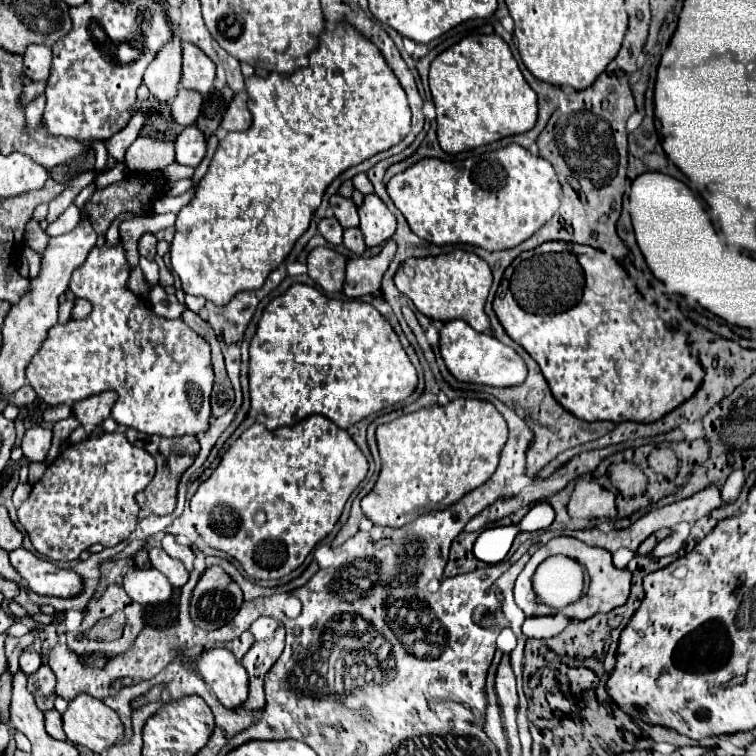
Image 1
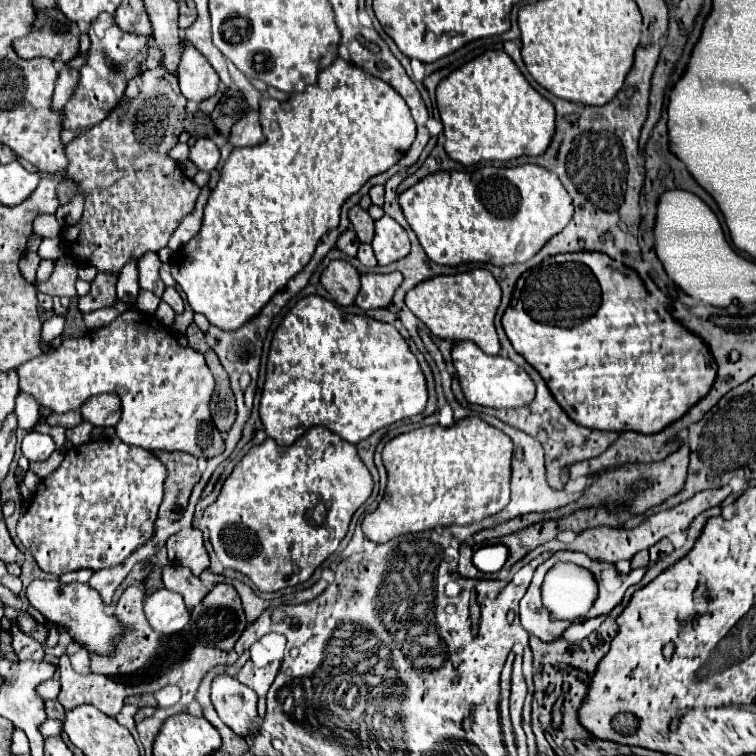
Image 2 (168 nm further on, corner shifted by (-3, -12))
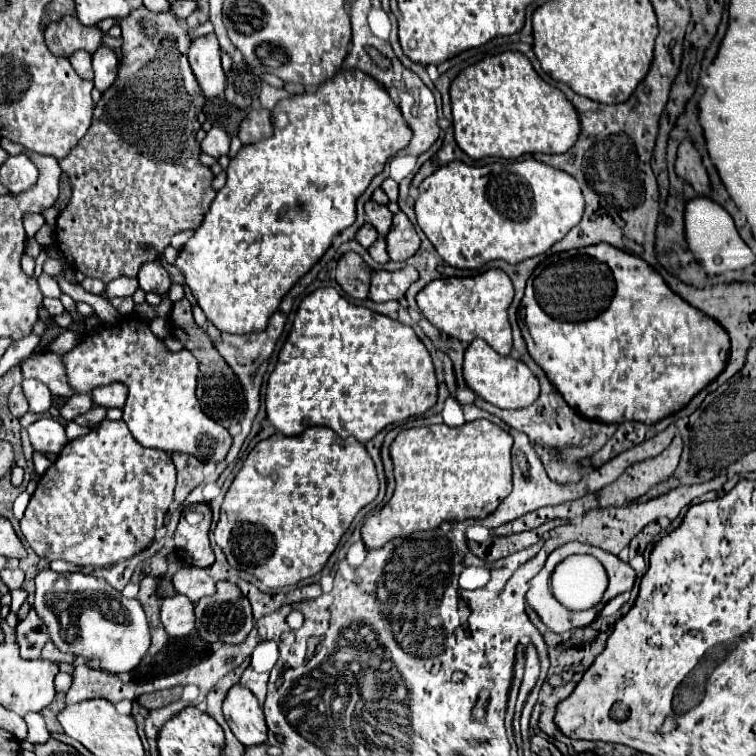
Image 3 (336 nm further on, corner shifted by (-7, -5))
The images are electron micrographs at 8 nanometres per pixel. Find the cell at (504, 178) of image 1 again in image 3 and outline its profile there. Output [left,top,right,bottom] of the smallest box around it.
[415,159,585,269]

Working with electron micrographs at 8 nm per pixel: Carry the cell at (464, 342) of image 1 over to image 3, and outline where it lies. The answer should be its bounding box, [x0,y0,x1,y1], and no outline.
[463,339,539,409]

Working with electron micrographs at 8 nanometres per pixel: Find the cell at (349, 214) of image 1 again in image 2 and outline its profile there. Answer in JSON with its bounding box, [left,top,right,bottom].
[349,206,373,242]

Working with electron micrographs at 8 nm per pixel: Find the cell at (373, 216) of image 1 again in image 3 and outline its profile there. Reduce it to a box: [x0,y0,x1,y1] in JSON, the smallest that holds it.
[387,211,421,261]

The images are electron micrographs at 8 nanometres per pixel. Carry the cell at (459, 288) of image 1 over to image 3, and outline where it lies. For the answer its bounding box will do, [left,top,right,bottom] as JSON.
[417,269,513,355]

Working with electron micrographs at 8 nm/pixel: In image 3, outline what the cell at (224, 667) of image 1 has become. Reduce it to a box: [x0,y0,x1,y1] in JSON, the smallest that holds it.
[223,685,267,747]

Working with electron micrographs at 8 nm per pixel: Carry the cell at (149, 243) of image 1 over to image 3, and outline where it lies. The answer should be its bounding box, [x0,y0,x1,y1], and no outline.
[137,261,171,295]

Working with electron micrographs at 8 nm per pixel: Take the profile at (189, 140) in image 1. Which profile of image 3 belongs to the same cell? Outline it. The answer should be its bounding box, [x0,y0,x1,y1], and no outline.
[201,127,231,159]

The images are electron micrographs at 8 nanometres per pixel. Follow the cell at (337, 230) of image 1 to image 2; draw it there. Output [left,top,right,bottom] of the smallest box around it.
[337,228,359,256]

